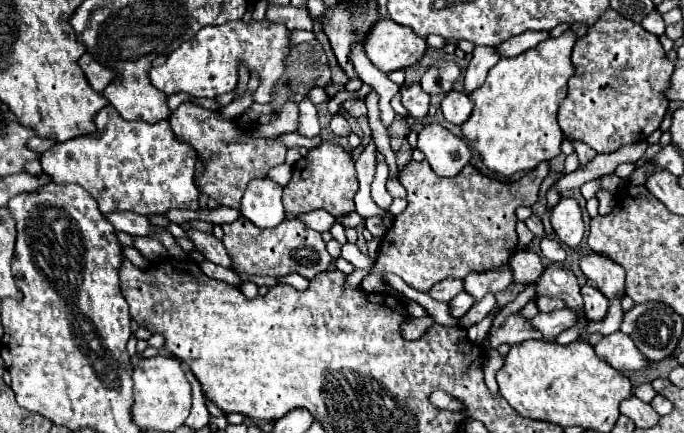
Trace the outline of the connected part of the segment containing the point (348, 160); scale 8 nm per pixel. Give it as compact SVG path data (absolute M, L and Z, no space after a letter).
M324 141L316 149L310 149L306 157L302 157L294 165L292 181L284 187L284 207L288 213L310 213L316 209L324 209L334 217L346 215L354 211L354 195L358 191L358 179L354 161L348 151L344 151L340 145Z

